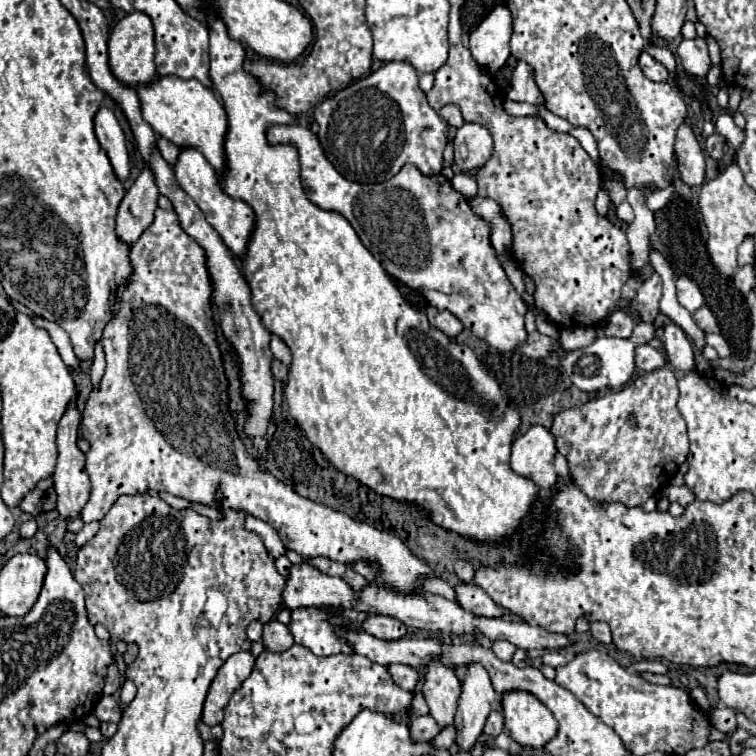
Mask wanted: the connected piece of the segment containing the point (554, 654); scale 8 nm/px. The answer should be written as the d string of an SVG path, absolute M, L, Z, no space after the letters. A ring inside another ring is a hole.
M548 650L548 652L544 652L542 662L544 662L544 664L548 664L548 666L552 666L552 668L558 668L558 666L566 664L566 658L564 658L558 650Z

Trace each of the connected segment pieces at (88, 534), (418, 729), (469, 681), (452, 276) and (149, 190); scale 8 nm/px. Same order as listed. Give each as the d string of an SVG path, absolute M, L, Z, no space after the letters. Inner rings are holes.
M98 522L84 524L84 528L82 528L82 530L76 534L76 538L74 538L74 546L76 546L76 550L80 550L88 540L92 540L92 536L98 532L98 528L100 528Z
M418 716L418 718L410 720L410 732L412 732L412 740L428 740L430 742L440 732L440 728L432 716Z
M480 664L468 666L454 720L458 752L470 752L476 746L496 698L488 672Z
M274 124L268 128L266 138L268 144L290 144L298 150L302 186L308 200L322 210L342 214L356 230L362 244L374 254L374 258L380 260L382 256L382 266L390 276L404 282L408 288L422 292L428 304L440 310L450 310L466 328L470 328L478 338L486 340L498 352L514 354L516 348L520 348L520 344L528 340L528 332L524 328L524 316L528 312L528 306L508 282L502 266L496 262L490 244L490 228L484 220L474 216L468 200L454 192L448 178L444 178L442 174L424 176L416 166L406 164L392 180L386 180L382 184L348 182L328 162L316 134L312 134L308 128L302 128L298 124Z
M144 166L144 170L140 172L132 188L126 192L118 208L116 232L120 240L134 244L140 238L140 234L152 224L158 194L160 192L156 188L154 172L152 168Z

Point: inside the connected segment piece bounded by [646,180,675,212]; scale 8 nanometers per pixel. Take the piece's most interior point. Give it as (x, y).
(656, 201)

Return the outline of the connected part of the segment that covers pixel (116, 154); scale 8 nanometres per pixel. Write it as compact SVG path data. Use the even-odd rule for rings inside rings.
M102 106L94 116L94 132L96 132L100 146L106 150L116 176L120 180L126 180L130 174L130 160L126 152L124 130L118 118L114 116L114 112L108 110L106 106Z

